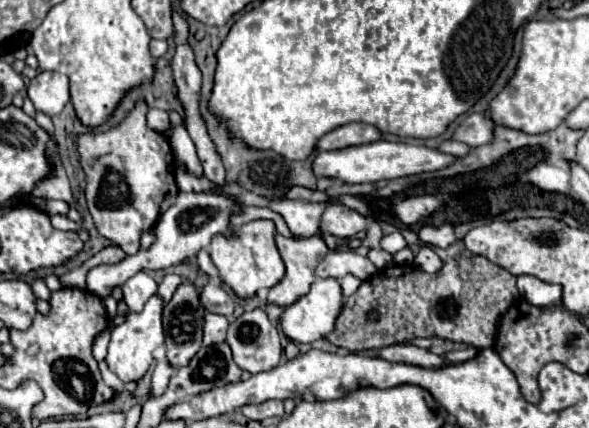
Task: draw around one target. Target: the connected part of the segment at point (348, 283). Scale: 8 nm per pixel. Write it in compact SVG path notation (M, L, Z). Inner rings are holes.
M351 273L349 275L345 275L343 279L341 279L341 287L343 287L343 295L345 297L351 297L357 289L359 289L359 285L361 285L363 281L359 279L359 277L353 277Z

